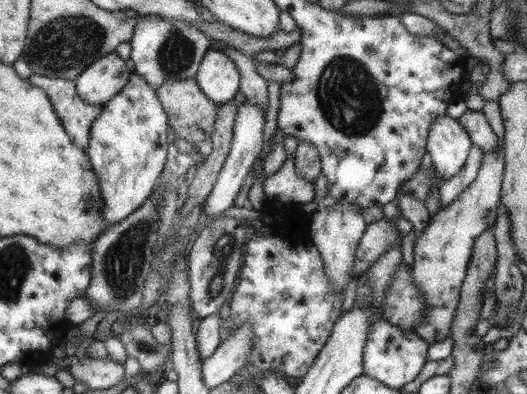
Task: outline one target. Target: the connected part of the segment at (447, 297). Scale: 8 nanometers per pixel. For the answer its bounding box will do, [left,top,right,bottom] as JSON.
[409,138,505,343]

